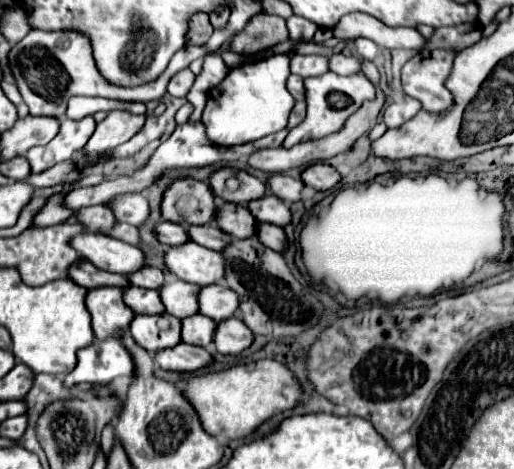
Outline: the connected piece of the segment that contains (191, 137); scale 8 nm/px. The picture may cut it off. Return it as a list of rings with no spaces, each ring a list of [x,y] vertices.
[[[289,75],[287,79],[287,89],[289,93],[295,97],[295,107],[289,115],[289,123],[285,129],[281,129],[281,133],[273,133],[273,135],[267,135],[263,137],[261,141],[253,141],[253,143],[247,143],[247,145],[237,145],[237,147],[217,147],[213,145],[209,139],[205,139],[205,127],[197,121],[197,123],[185,123],[185,125],[177,125],[177,129],[173,131],[173,135],[163,141],[159,145],[159,149],[153,153],[153,157],[149,159],[149,163],[135,171],[133,175],[129,177],[117,177],[113,181],[105,181],[105,183],[99,183],[99,185],[93,185],[93,187],[79,187],[79,189],[73,189],[67,199],[65,199],[65,205],[71,207],[73,211],[81,209],[81,207],[87,207],[87,205],[97,205],[97,203],[107,203],[109,199],[117,197],[117,195],[125,195],[125,193],[141,193],[143,189],[151,187],[159,177],[163,177],[163,173],[171,171],[171,169],[201,169],[201,167],[211,167],[211,165],[217,165],[217,163],[229,163],[229,161],[237,161],[237,159],[243,159],[243,157],[249,157],[255,149],[259,147],[279,147],[283,143],[283,139],[287,137],[287,133],[299,125],[305,117],[305,87],[303,87],[303,79],[297,77],[297,75]]]

